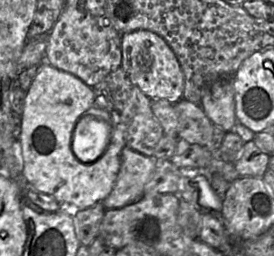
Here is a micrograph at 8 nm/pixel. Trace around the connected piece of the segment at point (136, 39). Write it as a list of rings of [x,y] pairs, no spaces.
[[[135,30],[122,34],[121,43],[121,68],[146,96],[151,100],[165,99],[173,104],[183,98],[184,73],[176,54],[164,38],[149,30]]]

